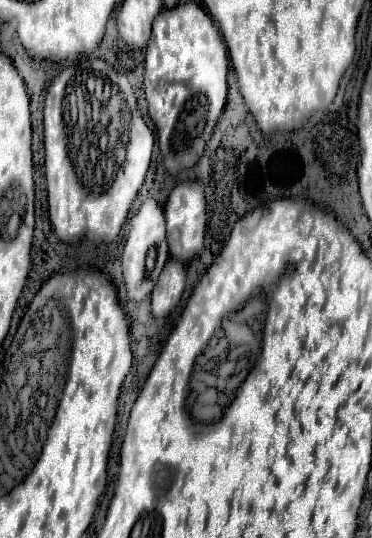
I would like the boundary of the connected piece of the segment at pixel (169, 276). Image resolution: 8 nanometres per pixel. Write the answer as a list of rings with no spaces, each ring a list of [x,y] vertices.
[[[168,260],[152,292],[152,316],[154,318],[168,316],[176,308],[184,292],[184,284],[186,284],[184,264],[178,264],[178,260]]]

